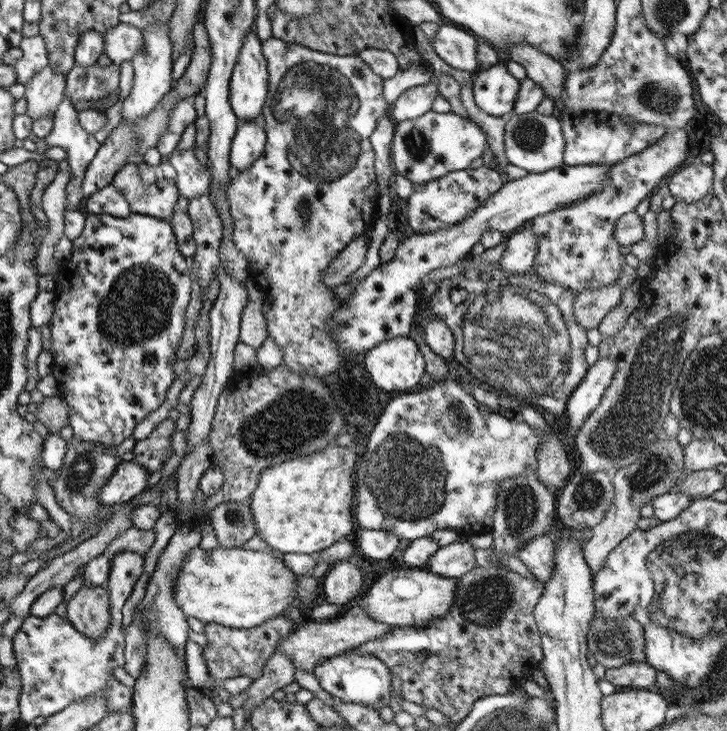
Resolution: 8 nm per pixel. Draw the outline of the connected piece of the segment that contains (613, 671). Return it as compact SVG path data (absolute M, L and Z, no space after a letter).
M631 662L605 670L604 680L619 689L647 689L656 684L656 671L643 662Z

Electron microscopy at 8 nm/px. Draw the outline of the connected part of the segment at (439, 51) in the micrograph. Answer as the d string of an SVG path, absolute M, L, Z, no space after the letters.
M455 25L438 26L430 44L437 56L457 70L475 73L481 66L475 56L479 40L467 30Z

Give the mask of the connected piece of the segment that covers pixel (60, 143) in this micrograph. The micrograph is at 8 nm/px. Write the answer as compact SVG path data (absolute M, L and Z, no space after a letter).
M63 96L62 101L57 105L56 111L53 114L52 129L49 131L49 134L41 138L41 141L47 144L48 148L59 147L65 152L65 159L68 162L71 176L71 180L65 188L66 200L69 209L81 209L83 201L83 196L81 196L81 179L83 179L83 173L100 144L95 141L93 135L87 134L81 128L78 121L78 112L73 109L72 102L66 96Z

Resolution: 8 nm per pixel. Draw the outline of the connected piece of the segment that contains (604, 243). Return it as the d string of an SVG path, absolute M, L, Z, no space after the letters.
M685 129L666 130L661 138L658 138L646 149L609 166L605 176L605 189L601 189L599 193L595 193L581 201L573 202L573 205L569 205L565 209L551 211L533 218L530 230L536 236L537 253L535 253L531 271L539 275L543 280L557 283L575 292L596 289L617 281L621 266L624 263L624 258L619 253L620 245L613 238L612 233L617 218L621 218L627 212L634 212L639 202L650 197L657 189L659 182L672 174L673 170L685 160L686 152L687 133Z

